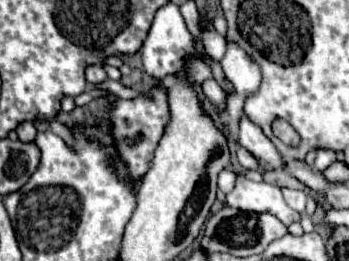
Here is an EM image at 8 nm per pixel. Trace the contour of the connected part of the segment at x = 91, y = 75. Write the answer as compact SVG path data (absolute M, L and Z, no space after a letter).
M92 64L92 66L88 66L88 68L86 68L86 80L88 80L90 84L102 82L102 80L106 80L106 78L108 78L108 76L106 76L106 72L104 72L104 68L102 68L102 66Z

